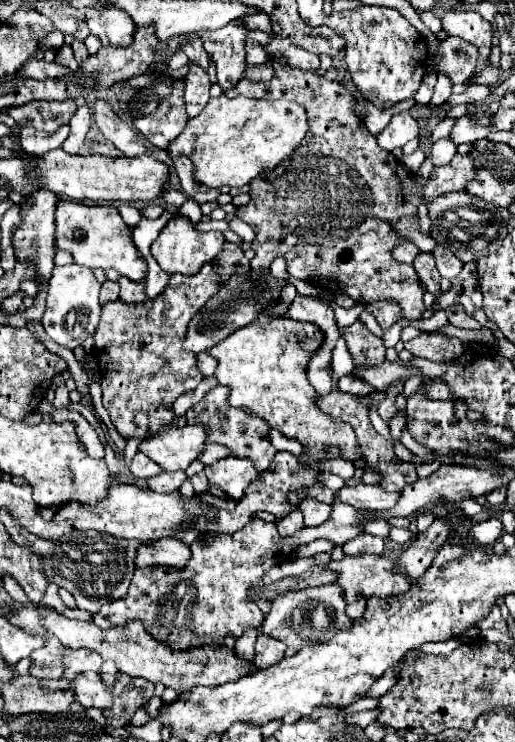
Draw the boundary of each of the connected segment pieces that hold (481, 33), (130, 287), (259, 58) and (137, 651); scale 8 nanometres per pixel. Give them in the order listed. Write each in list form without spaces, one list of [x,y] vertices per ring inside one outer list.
[[[448,12],[442,16],[444,32],[448,36],[458,36],[478,48],[480,62],[486,62],[492,46],[492,24],[484,20],[478,12]]]
[[[120,278],[118,280],[120,284],[120,300],[126,302],[126,304],[138,304],[138,302],[144,302],[146,300],[146,282],[140,280],[140,282],[134,282],[134,280],[128,280],[128,278]]]
[[[246,40],[244,50],[246,50],[246,64],[248,66],[258,66],[258,64],[264,64],[264,62],[270,60],[270,56],[254,40]]]
[[[14,602],[18,616],[10,616],[12,624],[20,626],[28,634],[36,634],[46,638],[48,632],[56,634],[58,640],[64,646],[70,648],[90,648],[96,650],[104,660],[114,660],[118,664],[118,670],[130,676],[144,676],[154,684],[162,683],[165,687],[172,688],[179,695],[188,693],[194,686],[218,686],[228,680],[238,680],[247,676],[253,666],[252,663],[238,660],[234,650],[226,648],[222,642],[210,642],[204,646],[198,646],[196,650],[188,652],[174,652],[168,648],[166,642],[156,642],[142,626],[142,622],[130,622],[122,628],[110,628],[102,630],[94,622],[82,622],[82,620],[70,620],[62,614],[58,614],[52,608],[42,608],[38,604],[28,602],[22,606],[20,602]]]

